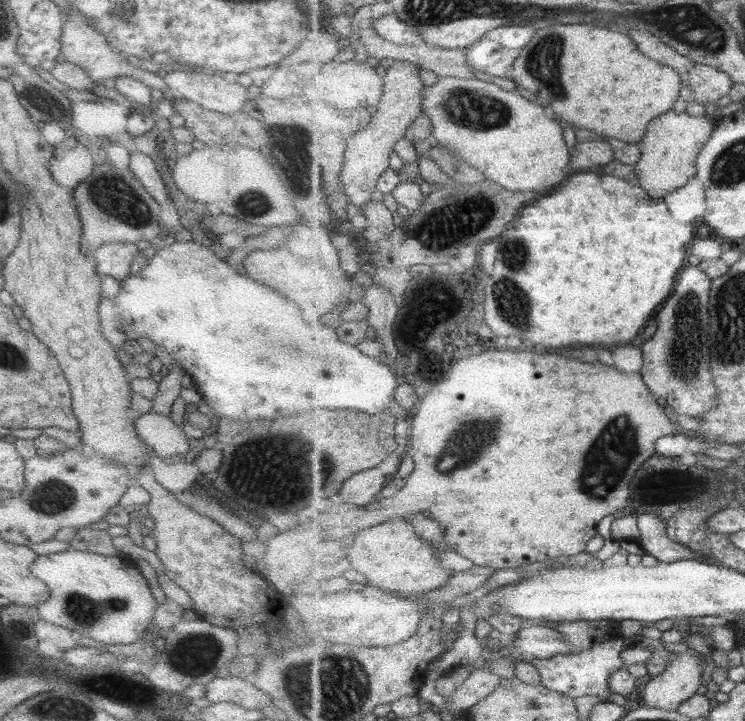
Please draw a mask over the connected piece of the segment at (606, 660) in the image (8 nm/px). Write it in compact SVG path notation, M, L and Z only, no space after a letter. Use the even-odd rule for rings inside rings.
M619 636L600 642L581 654L567 653L547 660L539 658L533 658L532 660L542 674L543 686L551 691L561 692L573 700L587 696L597 696L601 703L606 703L609 696L615 694L611 691L609 679L625 667L622 652L628 648L628 645L626 639Z

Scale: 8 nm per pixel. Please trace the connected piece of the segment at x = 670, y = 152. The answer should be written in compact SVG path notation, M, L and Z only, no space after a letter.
M671 110L651 122L647 138L643 140L641 157L635 164L636 184L641 185L650 197L664 199L670 192L683 188L690 178L698 174L698 158L713 137L718 120L705 118L705 114L692 116L687 112Z

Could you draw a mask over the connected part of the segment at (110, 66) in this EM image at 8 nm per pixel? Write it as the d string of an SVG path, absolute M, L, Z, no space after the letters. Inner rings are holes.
M69 10L67 14L62 15L64 17L64 23L60 30L60 37L58 38L60 44L60 59L79 66L93 82L97 80L97 84L107 78L116 79L117 77L129 76L131 74L131 70L133 70L135 66L123 60L125 56L121 56L120 52L113 52L113 50L109 48L105 36L99 34L97 30L93 30L91 26L87 26L85 16L81 16L77 10Z

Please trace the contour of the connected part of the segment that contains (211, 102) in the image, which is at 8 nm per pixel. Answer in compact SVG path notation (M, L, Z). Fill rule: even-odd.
M175 70L175 72L169 72L163 76L165 80L165 86L173 90L173 95L180 99L184 99L206 110L215 110L215 112L221 112L221 114L235 114L241 110L243 102L247 100L247 90L239 84L229 84L225 82L221 76L217 74L203 74L203 72L181 72L181 70Z

